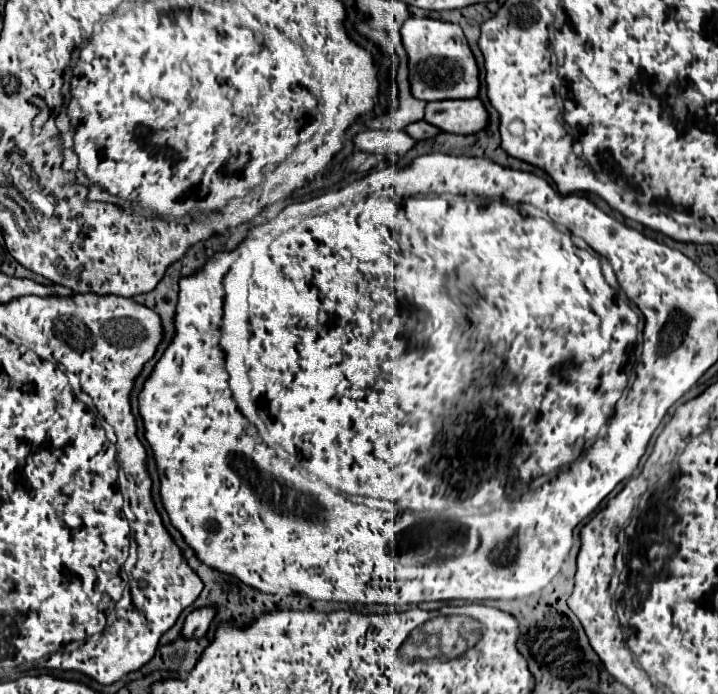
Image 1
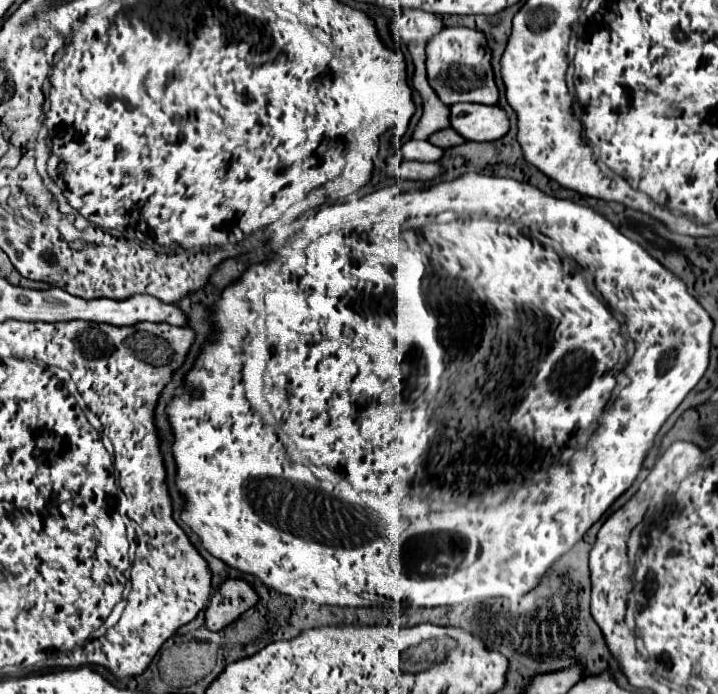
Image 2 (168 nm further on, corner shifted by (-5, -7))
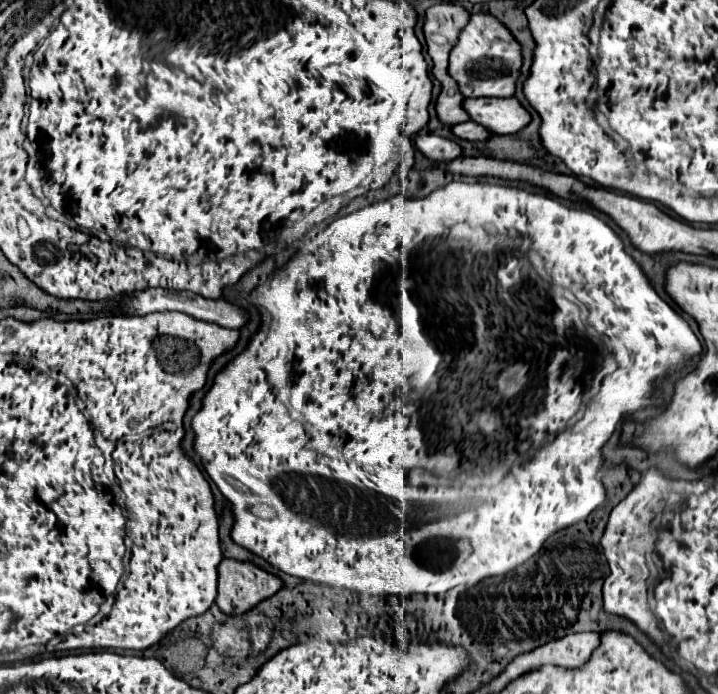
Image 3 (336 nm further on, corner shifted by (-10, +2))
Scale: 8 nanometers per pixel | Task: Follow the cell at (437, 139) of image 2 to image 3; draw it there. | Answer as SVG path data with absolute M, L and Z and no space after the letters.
M462 122L462 124L458 124L458 126L452 126L452 132L454 132L458 138L462 138L462 140L472 140L472 142L488 140L488 138L492 136L486 128L478 126L478 124L474 124L474 122Z

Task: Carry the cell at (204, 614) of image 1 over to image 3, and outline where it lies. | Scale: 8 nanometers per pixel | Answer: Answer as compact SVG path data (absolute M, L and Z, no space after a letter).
M224 558L218 566L216 606L224 614L244 614L258 602L280 590L282 582L274 574L250 564Z

